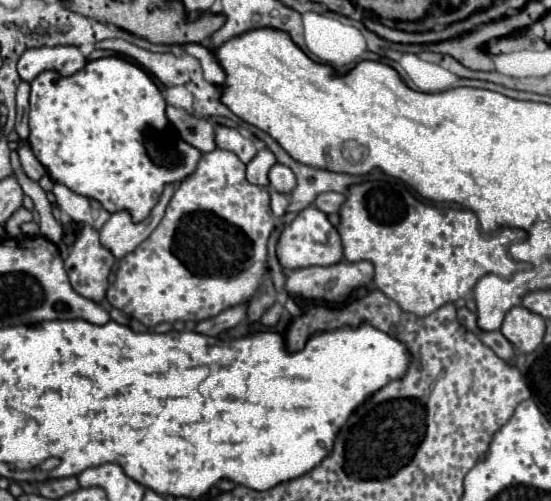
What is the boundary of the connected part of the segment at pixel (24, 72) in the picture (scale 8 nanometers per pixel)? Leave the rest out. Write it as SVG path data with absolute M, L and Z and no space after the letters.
M33 48L27 50L19 62L17 72L23 82L33 82L33 78L41 72L57 72L59 76L71 76L79 72L87 64L85 56L79 52L79 48Z

